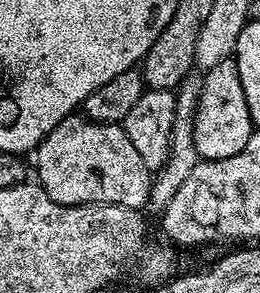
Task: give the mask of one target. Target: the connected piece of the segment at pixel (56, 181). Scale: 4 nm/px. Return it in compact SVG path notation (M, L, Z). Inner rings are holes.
M75 113L68 116L52 133L40 141L40 145L33 152L32 167L38 170L36 182L38 186L52 197L60 205L75 207L76 205L88 205L89 203L111 203L112 205L124 205L142 209L147 206L150 199L150 184L152 182L152 173L144 165L140 153L128 141L128 133L117 123L94 123L91 119Z

